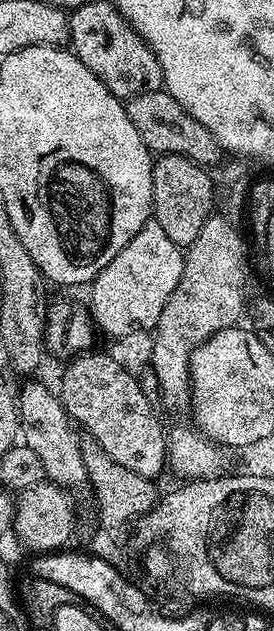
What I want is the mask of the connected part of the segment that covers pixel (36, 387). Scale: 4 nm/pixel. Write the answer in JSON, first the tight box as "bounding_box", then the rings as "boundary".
{"bounding_box":[16,381,88,489],"boundary":[[[34,381],[23,382],[26,384],[16,391],[21,442],[28,449],[32,449],[36,457],[40,457],[40,465],[49,482],[67,489],[82,486],[85,488],[88,480],[84,469],[82,439],[74,432],[76,427],[66,412],[66,406],[62,404],[61,398],[55,392],[53,395],[44,384],[30,382]]]}

